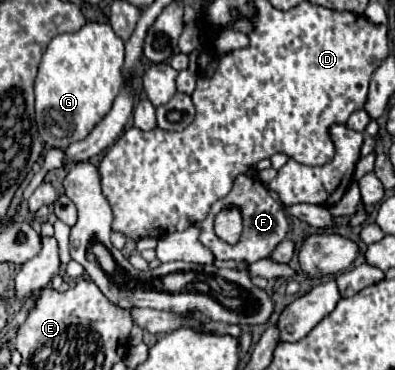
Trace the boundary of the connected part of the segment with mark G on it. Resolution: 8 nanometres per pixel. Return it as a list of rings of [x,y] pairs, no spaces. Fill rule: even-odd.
[[[87,22],[81,30],[59,34],[49,42],[35,78],[35,122],[47,148],[65,150],[101,122],[123,84],[123,58],[123,40],[105,22]]]

